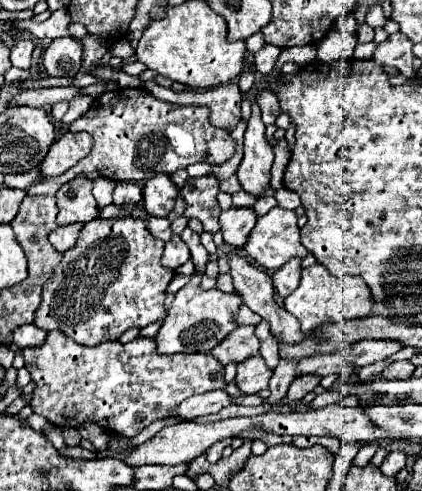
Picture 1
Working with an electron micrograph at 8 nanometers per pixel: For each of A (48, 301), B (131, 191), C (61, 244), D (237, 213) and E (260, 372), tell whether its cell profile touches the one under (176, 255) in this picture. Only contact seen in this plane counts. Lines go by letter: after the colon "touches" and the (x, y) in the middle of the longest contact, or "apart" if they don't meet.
A: touches (160, 259)
B: apart
C: apart
D: apart
E: apart

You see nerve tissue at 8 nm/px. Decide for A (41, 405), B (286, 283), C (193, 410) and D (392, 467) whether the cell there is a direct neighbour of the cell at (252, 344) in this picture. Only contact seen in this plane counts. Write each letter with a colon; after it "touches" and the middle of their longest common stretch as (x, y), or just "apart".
A: touches (216, 359)
B: apart
C: apart
D: apart

